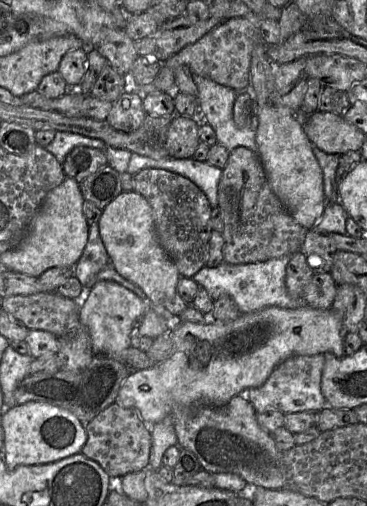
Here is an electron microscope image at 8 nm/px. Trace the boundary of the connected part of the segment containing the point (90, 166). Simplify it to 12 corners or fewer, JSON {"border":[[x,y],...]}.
{"border":[[79,146],[67,155],[66,177],[80,183],[106,165],[103,150]]}

